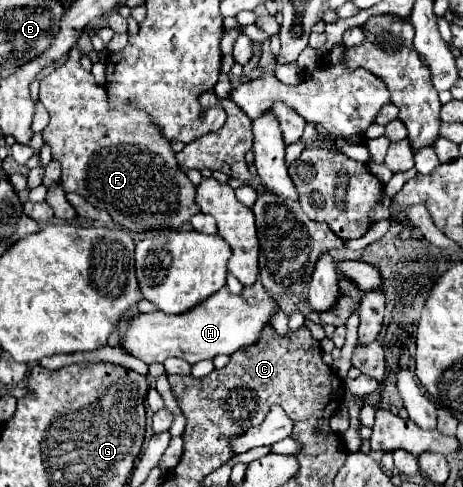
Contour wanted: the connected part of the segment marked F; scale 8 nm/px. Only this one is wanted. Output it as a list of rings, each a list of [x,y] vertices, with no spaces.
[[[72,48],[68,52],[68,60],[40,80],[40,102],[50,114],[50,122],[42,130],[42,136],[44,142],[48,142],[52,148],[52,158],[62,166],[62,188],[66,192],[76,192],[96,208],[110,212],[112,220],[124,230],[144,232],[180,228],[190,220],[190,216],[200,212],[200,208],[194,202],[196,188],[192,186],[188,176],[178,170],[170,142],[160,136],[146,112],[136,112],[136,108],[110,112],[106,90],[94,80],[92,72],[82,68],[80,56],[80,50]]]

